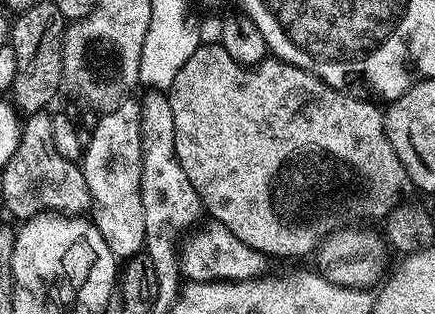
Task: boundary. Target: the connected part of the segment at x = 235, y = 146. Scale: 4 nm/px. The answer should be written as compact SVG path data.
M203 42L196 49L196 53L192 53L188 61L184 61L180 73L176 73L176 81L172 81L168 98L172 105L172 125L176 125L176 157L192 189L196 189L205 214L211 215L214 218L211 220L217 226L228 229L232 237L240 237L244 245L264 253L267 257L279 255L282 259L290 259L293 255L306 255L309 251L311 254L317 252L331 235L345 232L355 225L365 224L362 223L365 219L381 224L393 213L395 207L403 202L402 194L405 193L406 187L411 186L404 165L400 165L400 157L396 157L396 149L392 149L392 141L388 141L388 133L384 129L384 111L377 102L357 95L348 95L345 91L336 91L320 77L291 63L285 63L283 59L267 57L252 67L243 67L241 63L228 57L221 43Z

